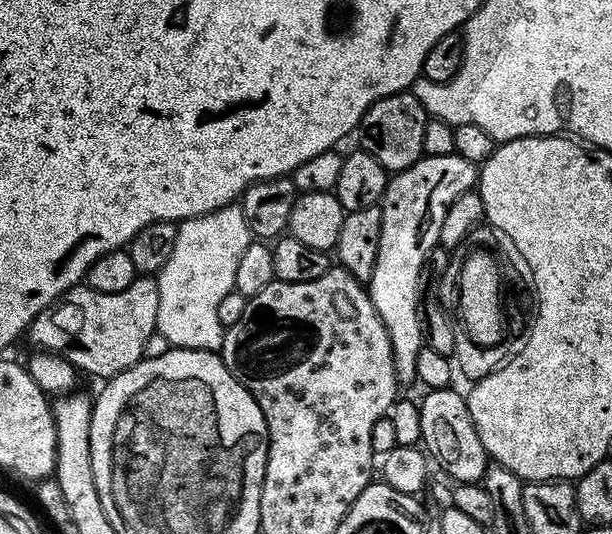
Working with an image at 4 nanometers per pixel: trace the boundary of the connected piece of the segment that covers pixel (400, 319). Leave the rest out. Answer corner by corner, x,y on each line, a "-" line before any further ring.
455,153
421,156
410,168
395,171
389,177
388,187
380,206
382,240
378,240
378,264
374,264
374,276
367,282
366,289
372,297
378,316
382,316
382,324
386,324
386,332
390,332
390,344
394,348
394,368
396,377
401,383
417,381
418,352
426,345
424,333
420,327
420,295
422,293
420,274
422,278
428,255
434,247
440,245
442,220
446,220
446,212
450,212
450,206
454,204
454,200
458,200
458,196
469,193
477,182
477,163

